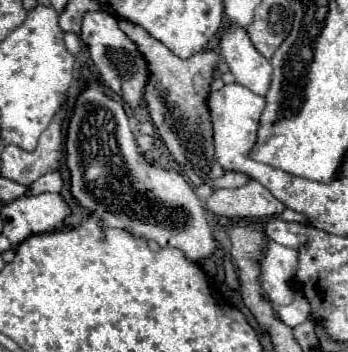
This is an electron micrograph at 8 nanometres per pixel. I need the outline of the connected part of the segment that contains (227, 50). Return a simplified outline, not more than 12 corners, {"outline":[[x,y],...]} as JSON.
{"outline":[[230,27],[220,53],[236,83],[266,95],[272,65],[246,29]]}

